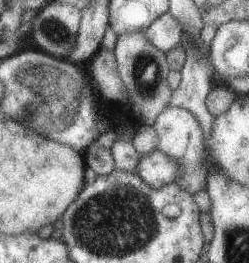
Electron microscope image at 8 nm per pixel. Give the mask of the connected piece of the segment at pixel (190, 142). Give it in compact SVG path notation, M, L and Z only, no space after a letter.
M167 106L157 115L151 128L157 136L157 144L154 149L163 152L167 158L176 160L178 164L178 178L173 183L179 185L191 196L193 193L197 194L206 190L208 169L204 164L203 137L197 121L185 109Z

